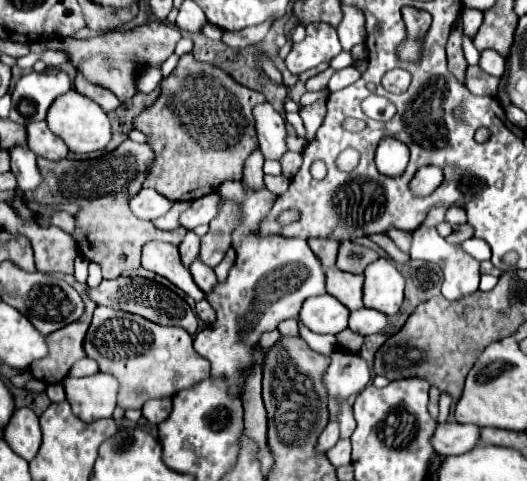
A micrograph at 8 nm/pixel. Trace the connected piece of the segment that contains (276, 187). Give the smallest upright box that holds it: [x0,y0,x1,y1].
[264,175,290,196]

